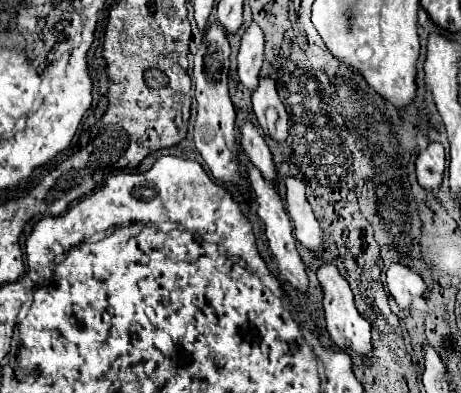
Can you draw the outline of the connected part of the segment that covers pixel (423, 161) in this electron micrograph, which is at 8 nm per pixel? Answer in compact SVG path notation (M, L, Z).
M431 142L425 150L417 154L417 180L423 188L433 190L441 184L445 172L445 150L439 142Z

